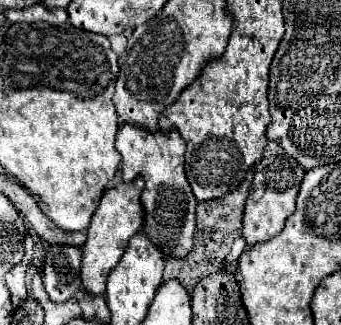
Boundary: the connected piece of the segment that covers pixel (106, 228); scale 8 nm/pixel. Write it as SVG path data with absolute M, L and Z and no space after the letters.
M142 176L134 178L132 182L120 182L108 190L104 190L98 208L94 210L90 228L86 232L88 240L82 246L82 288L90 294L102 294L106 288L106 276L110 270L120 262L122 254L126 252L128 240L142 230L144 226L144 208L140 202L140 194L144 190Z

